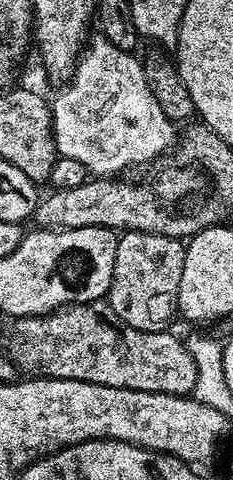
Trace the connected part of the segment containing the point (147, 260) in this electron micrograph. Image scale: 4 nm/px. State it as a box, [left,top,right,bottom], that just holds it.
[106,231,185,332]

